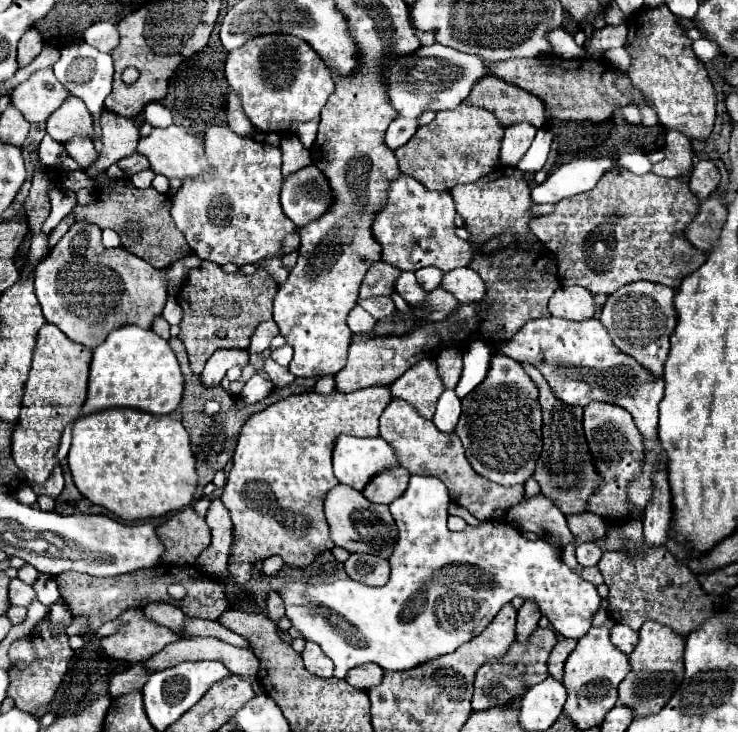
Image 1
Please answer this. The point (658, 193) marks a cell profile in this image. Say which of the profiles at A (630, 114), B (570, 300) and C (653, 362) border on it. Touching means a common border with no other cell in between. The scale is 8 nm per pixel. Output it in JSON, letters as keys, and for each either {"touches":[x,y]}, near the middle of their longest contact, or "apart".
{"A":"apart","B":{"touches":[582,287]},"C":{"touches":[646,281]}}

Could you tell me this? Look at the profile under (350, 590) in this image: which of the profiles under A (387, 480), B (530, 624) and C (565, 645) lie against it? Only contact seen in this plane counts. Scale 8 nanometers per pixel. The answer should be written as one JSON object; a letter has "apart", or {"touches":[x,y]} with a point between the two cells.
{"A":{"touches":[404,491]},"B":{"touches":[537,605]},"C":{"touches":[571,638]}}

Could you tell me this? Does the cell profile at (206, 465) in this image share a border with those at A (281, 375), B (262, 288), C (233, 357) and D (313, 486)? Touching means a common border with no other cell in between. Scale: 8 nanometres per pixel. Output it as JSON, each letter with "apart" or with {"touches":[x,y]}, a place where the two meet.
{"A":{"touches":[285,385]},"B":{"touches":[187,357]},"C":{"touches":[206,384]},"D":{"touches":[258,412]}}

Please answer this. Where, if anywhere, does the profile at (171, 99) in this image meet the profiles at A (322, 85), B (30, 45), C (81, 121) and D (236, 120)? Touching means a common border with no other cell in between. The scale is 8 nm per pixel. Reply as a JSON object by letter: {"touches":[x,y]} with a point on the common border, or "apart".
{"A":{"touches":[224,72]},"B":"apart","C":"apart","D":{"touches":[226,106]}}

